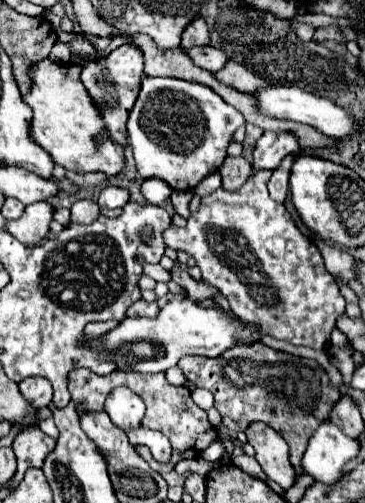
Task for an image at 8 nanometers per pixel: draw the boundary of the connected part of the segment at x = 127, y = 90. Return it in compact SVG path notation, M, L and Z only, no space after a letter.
M123 44L117 50L113 50L107 58L93 60L87 66L83 66L81 82L87 88L87 92L91 94L93 102L105 122L105 130L99 134L97 142L103 138L111 138L119 146L123 146L123 148L127 146L127 118L129 118L131 106L135 104L135 98L139 94L141 76L143 76L143 56L131 44Z

